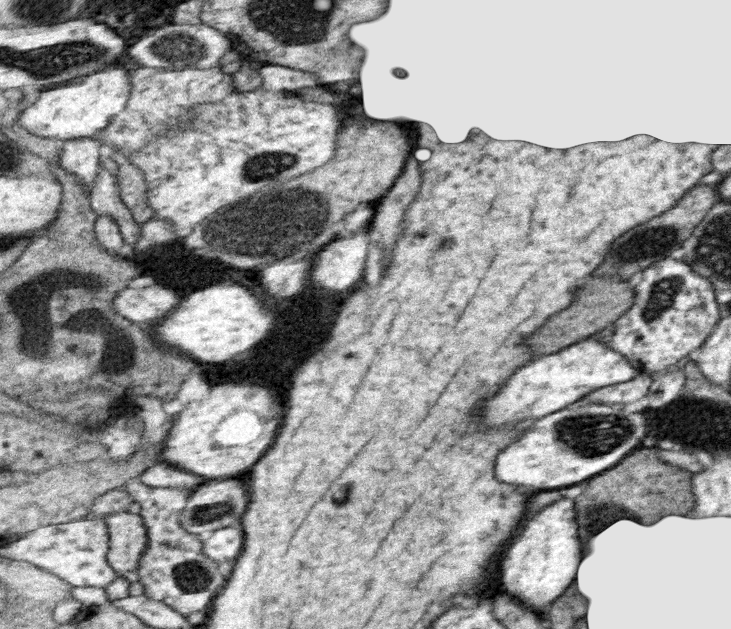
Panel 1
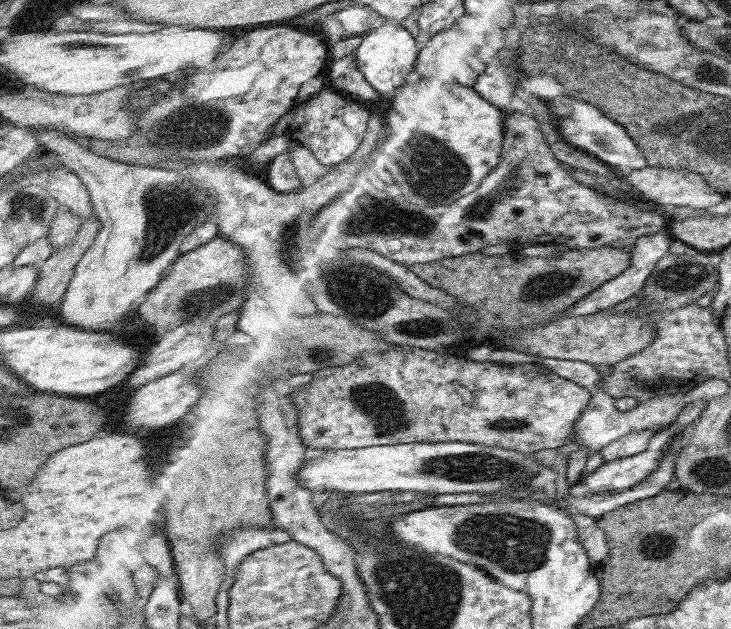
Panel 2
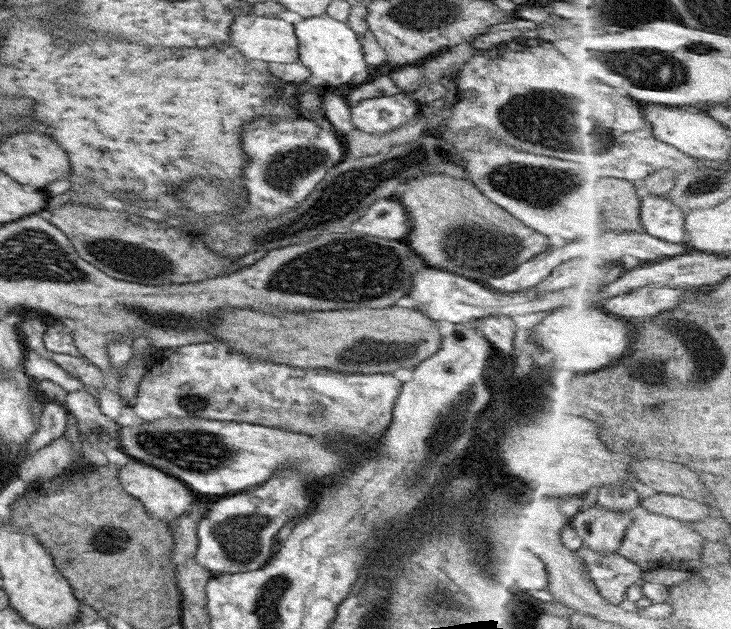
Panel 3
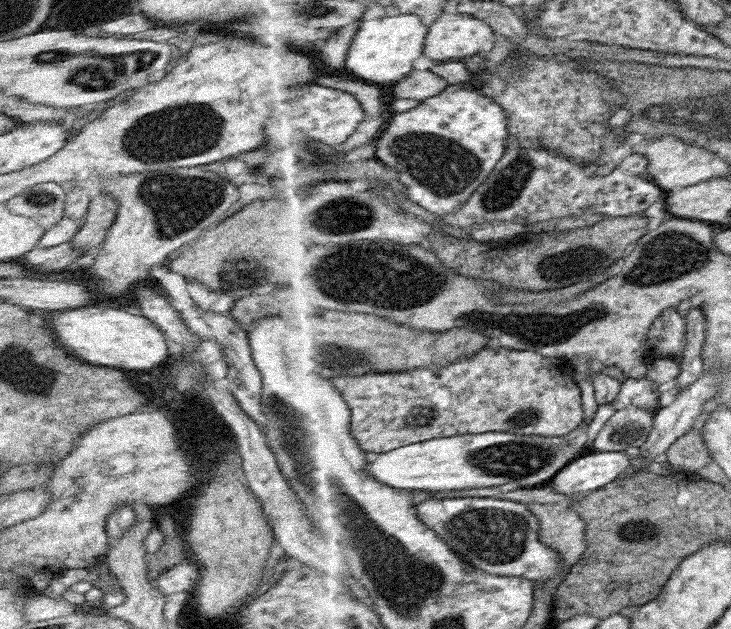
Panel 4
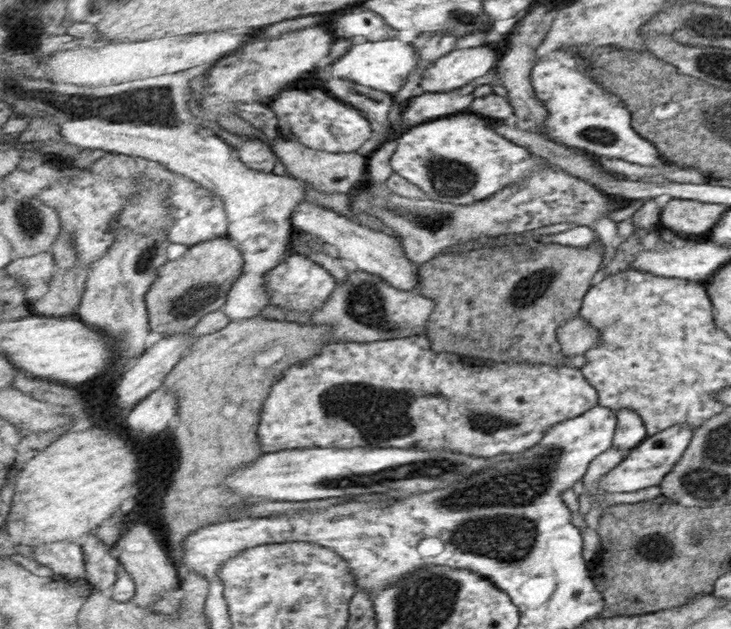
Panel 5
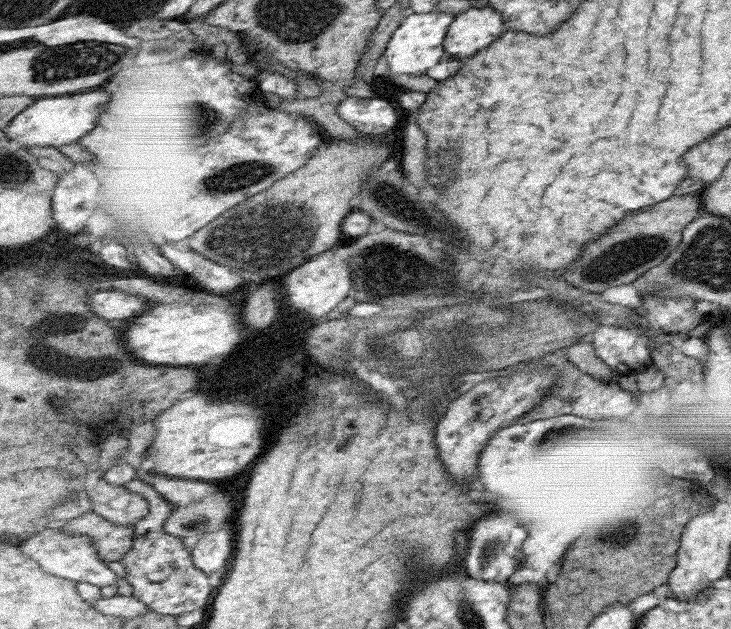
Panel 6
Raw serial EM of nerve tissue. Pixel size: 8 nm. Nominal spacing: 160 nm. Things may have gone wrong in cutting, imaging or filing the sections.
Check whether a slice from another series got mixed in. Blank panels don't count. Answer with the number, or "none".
none

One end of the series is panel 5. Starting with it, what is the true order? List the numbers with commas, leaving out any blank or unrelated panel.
5, 2, 4, 3, 6, 1

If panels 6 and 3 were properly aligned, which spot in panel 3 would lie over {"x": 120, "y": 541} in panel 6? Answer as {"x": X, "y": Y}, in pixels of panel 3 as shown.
{"x": 614, "y": 550}

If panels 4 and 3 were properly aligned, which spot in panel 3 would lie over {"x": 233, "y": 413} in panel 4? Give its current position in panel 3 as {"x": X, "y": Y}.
{"x": 506, "y": 403}

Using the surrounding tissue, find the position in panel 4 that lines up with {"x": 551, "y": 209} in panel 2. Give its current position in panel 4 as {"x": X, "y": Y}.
{"x": 552, "y": 195}

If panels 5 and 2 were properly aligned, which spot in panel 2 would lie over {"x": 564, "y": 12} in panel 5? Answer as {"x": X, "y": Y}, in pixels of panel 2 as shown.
{"x": 554, "y": 6}

